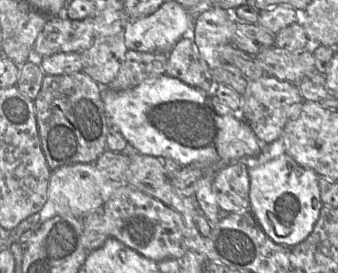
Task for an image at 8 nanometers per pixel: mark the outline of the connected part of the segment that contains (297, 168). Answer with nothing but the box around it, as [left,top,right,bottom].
[248,154,322,248]

